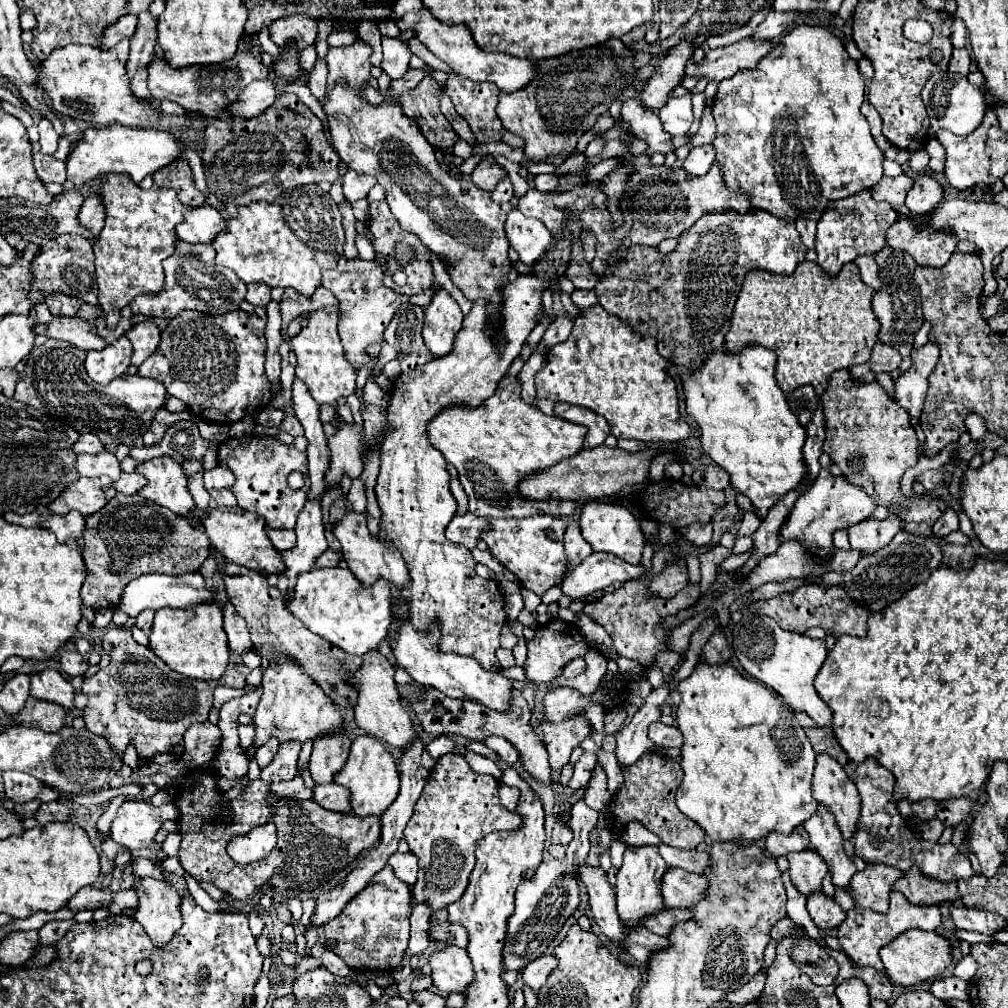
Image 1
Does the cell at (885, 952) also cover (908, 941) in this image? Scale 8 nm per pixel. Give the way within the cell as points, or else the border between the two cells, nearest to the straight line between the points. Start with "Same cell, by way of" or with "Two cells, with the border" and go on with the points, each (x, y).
Same cell, by way of (900, 956)

